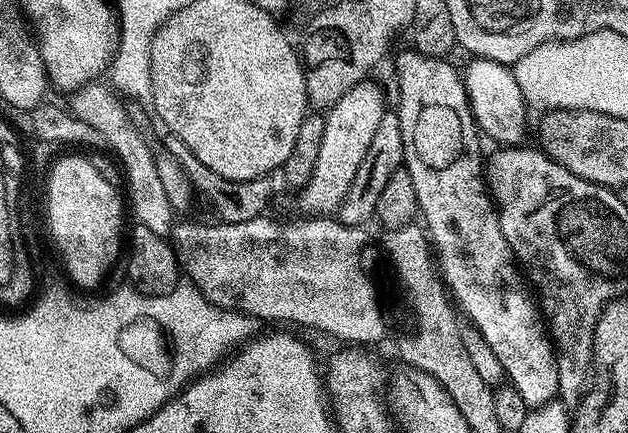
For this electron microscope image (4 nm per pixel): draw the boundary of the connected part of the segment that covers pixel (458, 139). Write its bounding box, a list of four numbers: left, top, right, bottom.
[394,50,558,406]

